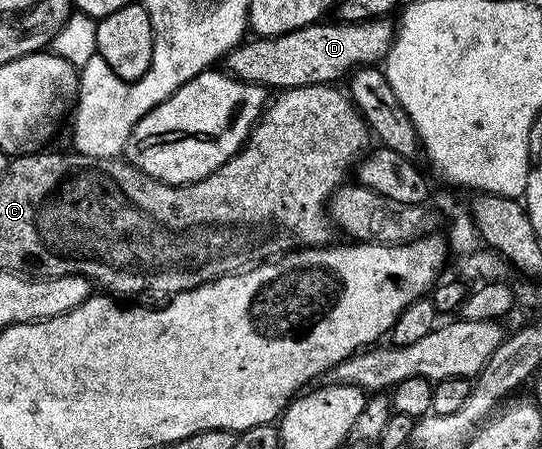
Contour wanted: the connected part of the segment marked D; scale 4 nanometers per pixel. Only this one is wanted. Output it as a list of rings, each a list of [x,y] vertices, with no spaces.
[[[360,20],[325,24],[318,22],[289,31],[285,35],[256,37],[237,45],[225,58],[226,69],[238,80],[262,84],[266,88],[284,90],[299,86],[336,83],[353,69],[380,63],[395,38],[389,20]]]

